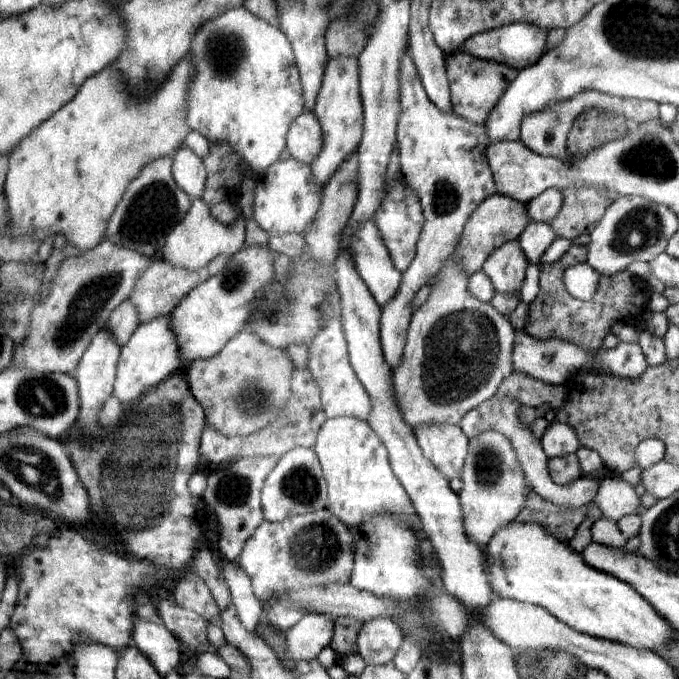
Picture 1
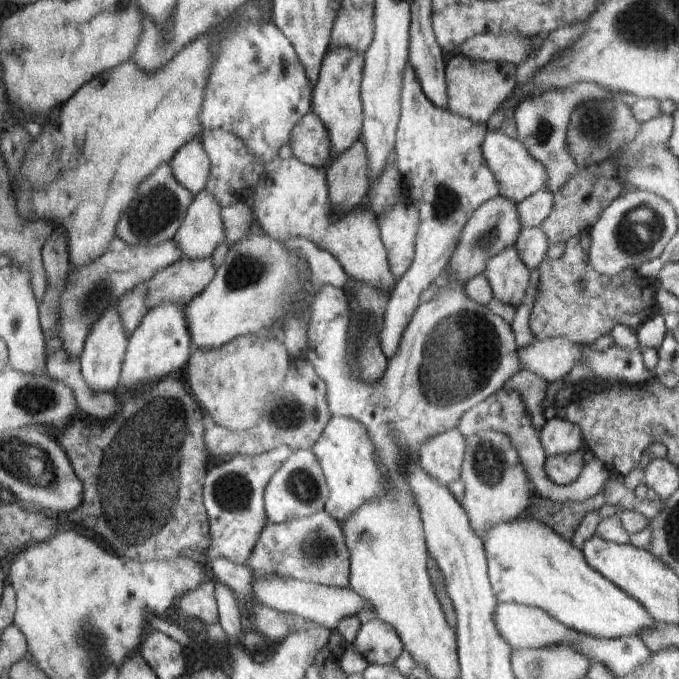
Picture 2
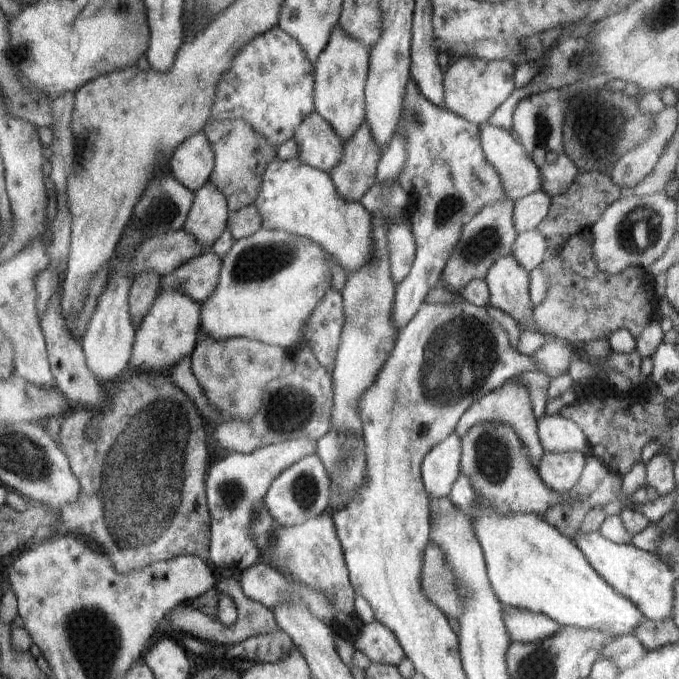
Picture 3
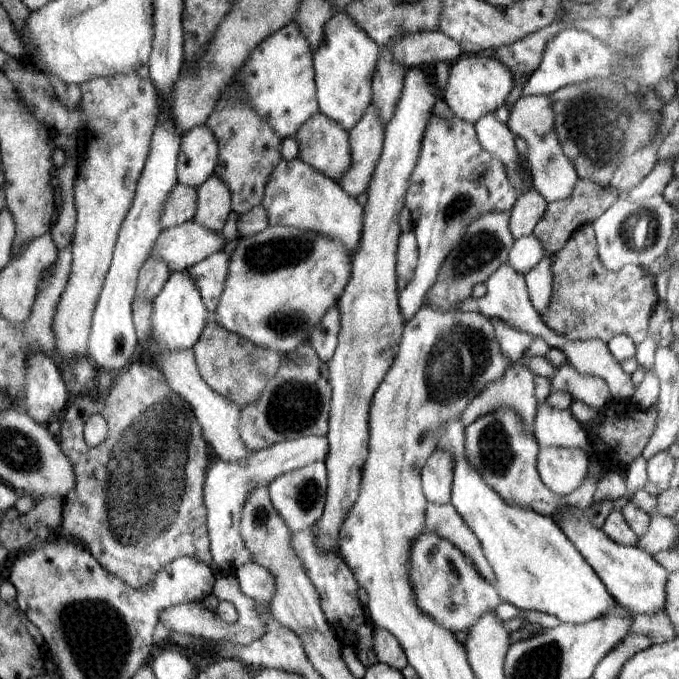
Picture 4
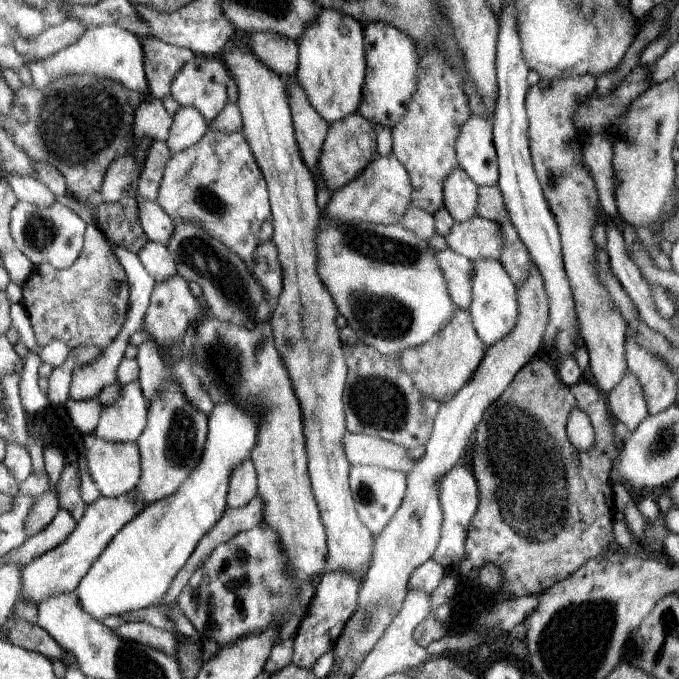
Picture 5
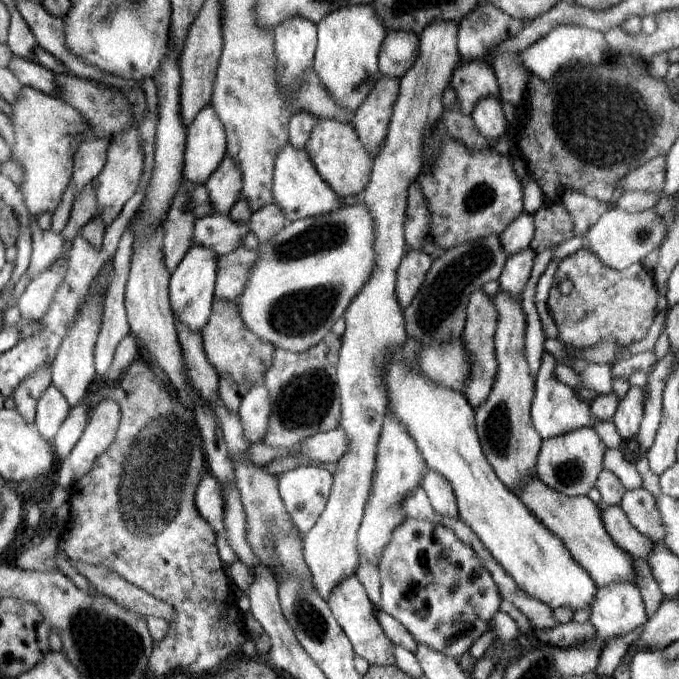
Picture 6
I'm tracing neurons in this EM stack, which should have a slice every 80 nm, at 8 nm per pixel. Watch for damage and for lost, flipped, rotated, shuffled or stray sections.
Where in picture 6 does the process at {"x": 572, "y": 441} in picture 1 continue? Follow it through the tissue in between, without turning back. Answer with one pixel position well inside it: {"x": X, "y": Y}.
{"x": 557, "y": 410}

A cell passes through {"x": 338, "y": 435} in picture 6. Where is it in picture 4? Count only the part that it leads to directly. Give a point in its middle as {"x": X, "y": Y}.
{"x": 228, "y": 487}

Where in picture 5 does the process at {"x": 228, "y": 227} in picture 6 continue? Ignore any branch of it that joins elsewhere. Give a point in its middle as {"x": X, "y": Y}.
{"x": 478, "y": 239}

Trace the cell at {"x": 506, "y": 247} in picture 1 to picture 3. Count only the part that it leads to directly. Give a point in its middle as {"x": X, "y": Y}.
{"x": 508, "y": 283}

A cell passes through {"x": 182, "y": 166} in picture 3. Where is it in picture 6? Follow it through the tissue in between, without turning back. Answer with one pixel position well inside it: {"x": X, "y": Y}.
{"x": 205, "y": 144}

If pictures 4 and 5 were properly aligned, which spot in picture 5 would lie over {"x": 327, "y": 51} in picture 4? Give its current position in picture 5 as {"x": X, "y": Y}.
{"x": 351, "y": 51}

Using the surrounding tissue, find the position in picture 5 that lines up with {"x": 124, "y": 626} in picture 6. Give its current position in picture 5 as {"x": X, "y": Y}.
{"x": 554, "y": 626}

